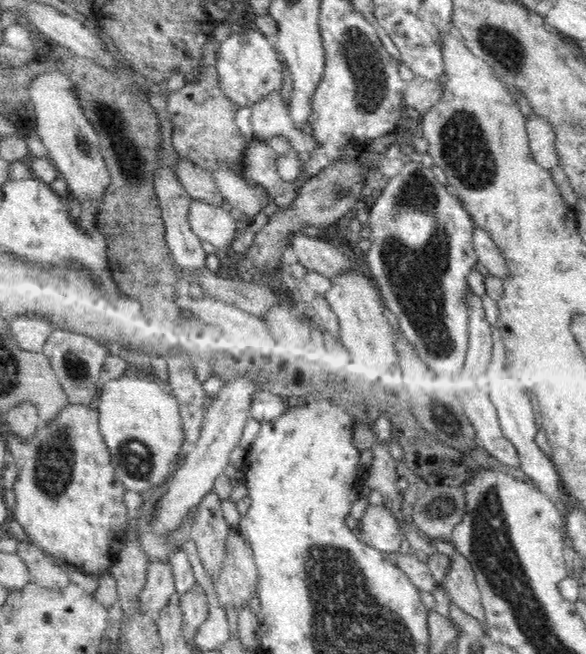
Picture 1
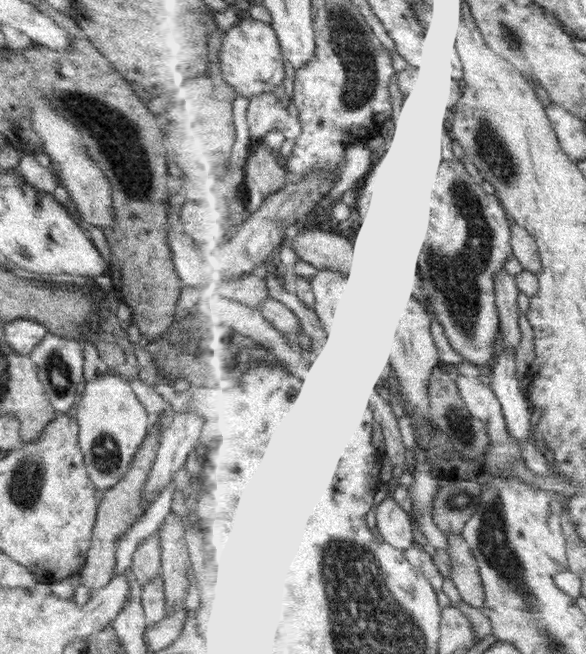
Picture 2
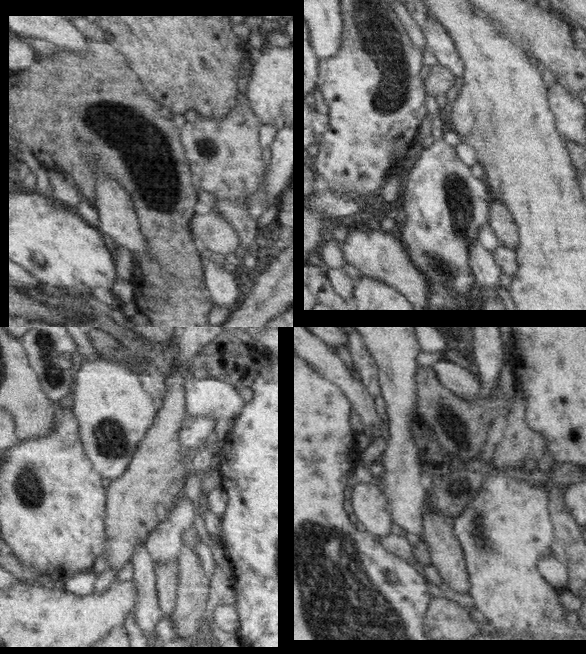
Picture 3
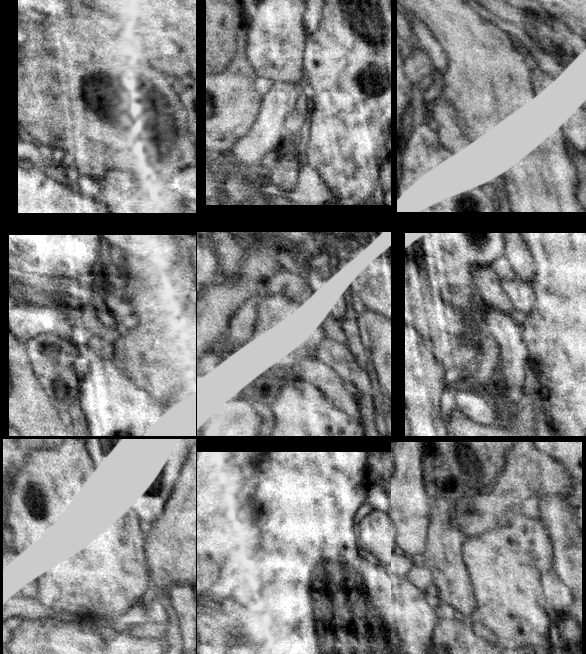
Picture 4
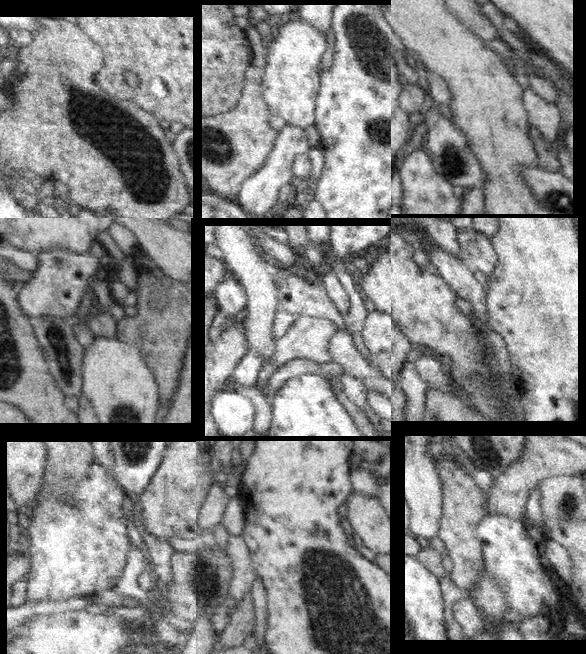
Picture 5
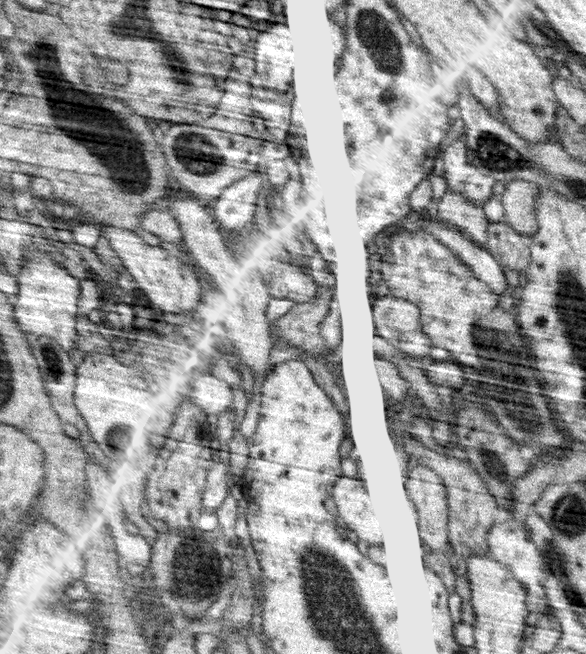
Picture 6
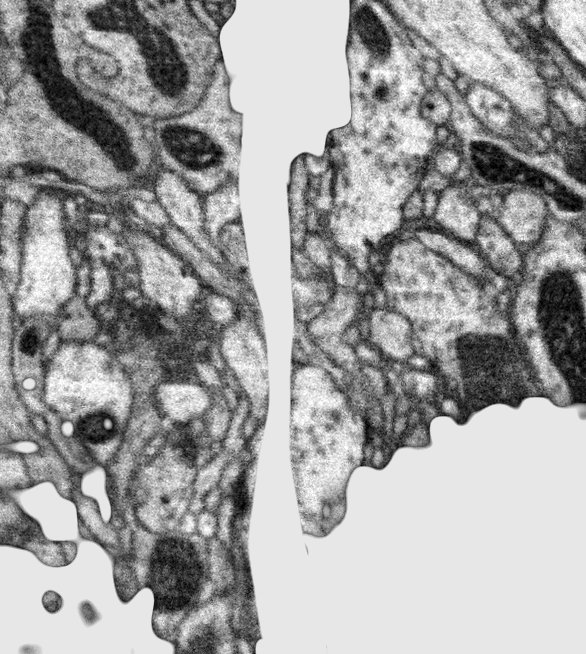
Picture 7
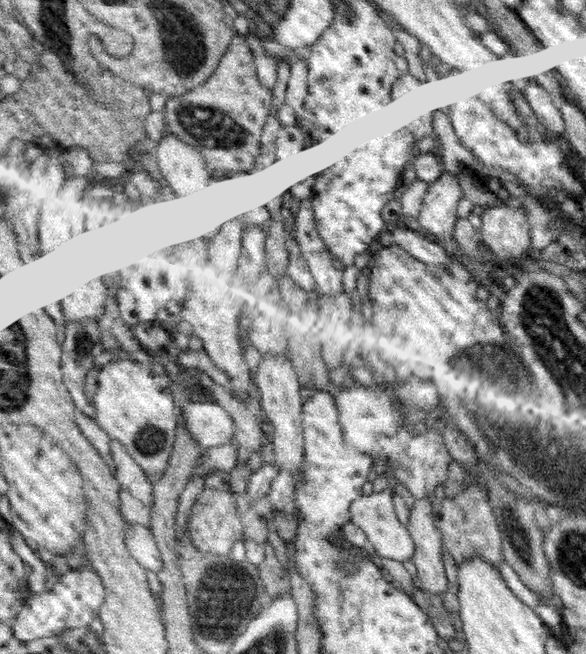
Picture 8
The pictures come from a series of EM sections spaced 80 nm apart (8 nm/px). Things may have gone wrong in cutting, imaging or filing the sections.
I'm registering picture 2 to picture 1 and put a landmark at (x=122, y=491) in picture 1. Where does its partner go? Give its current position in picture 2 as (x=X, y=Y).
(x=92, y=492)

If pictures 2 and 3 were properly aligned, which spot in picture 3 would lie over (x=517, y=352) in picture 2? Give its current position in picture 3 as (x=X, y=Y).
(x=499, y=340)

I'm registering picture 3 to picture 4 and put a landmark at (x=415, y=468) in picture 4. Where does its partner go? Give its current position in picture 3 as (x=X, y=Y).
(x=410, y=444)

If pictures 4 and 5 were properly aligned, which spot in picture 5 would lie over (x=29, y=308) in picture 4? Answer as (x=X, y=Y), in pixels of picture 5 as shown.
(x=36, y=292)

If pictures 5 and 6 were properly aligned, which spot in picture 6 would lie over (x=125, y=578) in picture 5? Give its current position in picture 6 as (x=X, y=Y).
(x=112, y=567)

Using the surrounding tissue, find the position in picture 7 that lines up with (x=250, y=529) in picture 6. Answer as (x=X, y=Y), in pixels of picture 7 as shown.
(x=229, y=536)

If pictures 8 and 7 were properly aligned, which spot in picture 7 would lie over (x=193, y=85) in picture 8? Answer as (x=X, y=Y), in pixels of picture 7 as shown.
(x=180, y=109)

